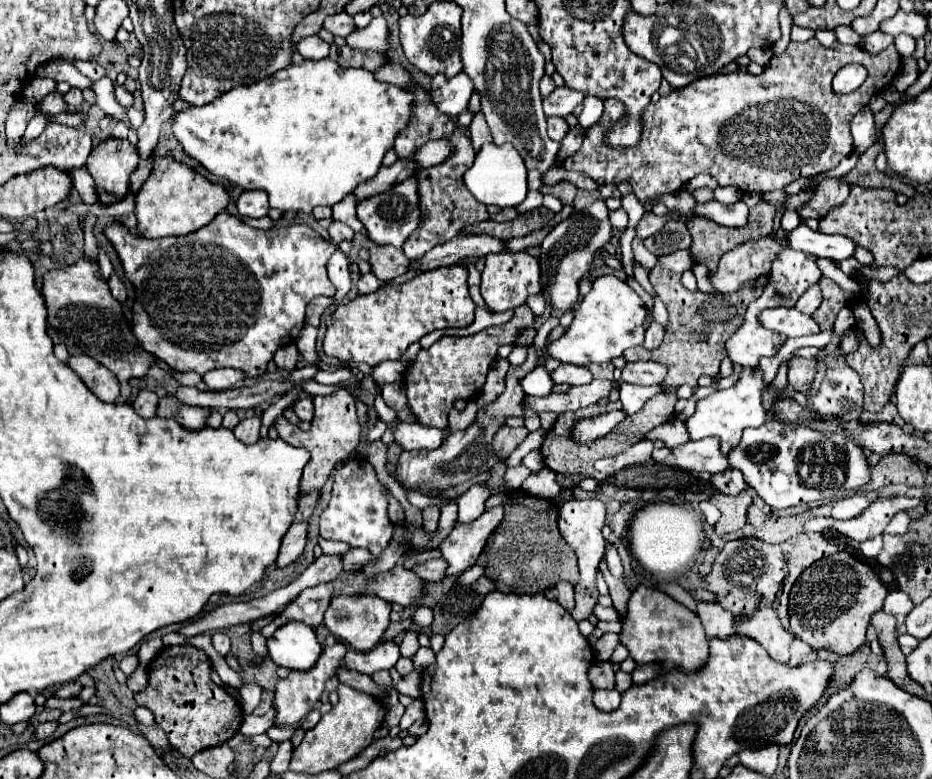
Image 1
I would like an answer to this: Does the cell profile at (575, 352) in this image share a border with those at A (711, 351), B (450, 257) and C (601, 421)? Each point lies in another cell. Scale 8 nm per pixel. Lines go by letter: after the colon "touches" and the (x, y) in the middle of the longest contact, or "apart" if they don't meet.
A: touches (631, 347)
B: apart
C: apart

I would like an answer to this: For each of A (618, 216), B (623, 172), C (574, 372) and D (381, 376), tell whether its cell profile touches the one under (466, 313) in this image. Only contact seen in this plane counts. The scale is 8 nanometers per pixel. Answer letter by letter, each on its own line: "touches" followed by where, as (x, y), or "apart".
A: apart
B: apart
C: apart
D: touches (386, 360)

